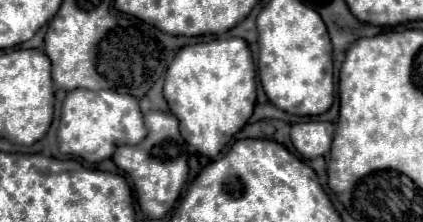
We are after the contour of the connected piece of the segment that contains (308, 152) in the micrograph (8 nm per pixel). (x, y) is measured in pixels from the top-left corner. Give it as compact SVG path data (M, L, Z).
M325 121L295 123L291 127L291 141L303 157L313 159L329 153L333 131L335 131L333 123L325 123Z

